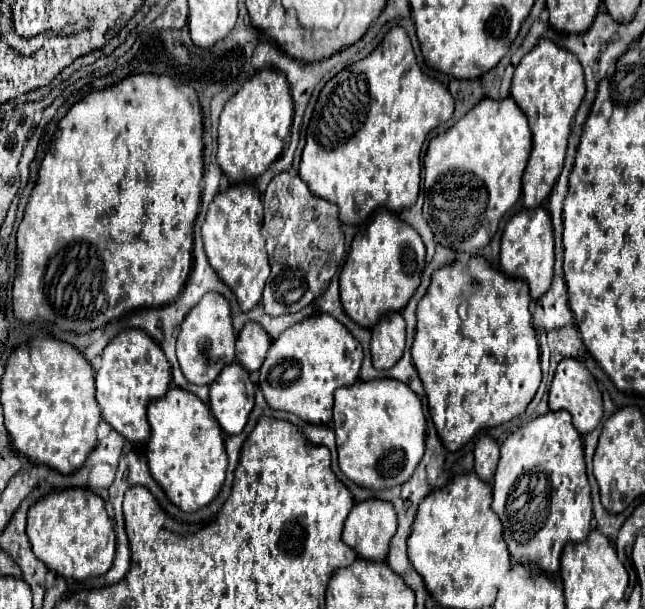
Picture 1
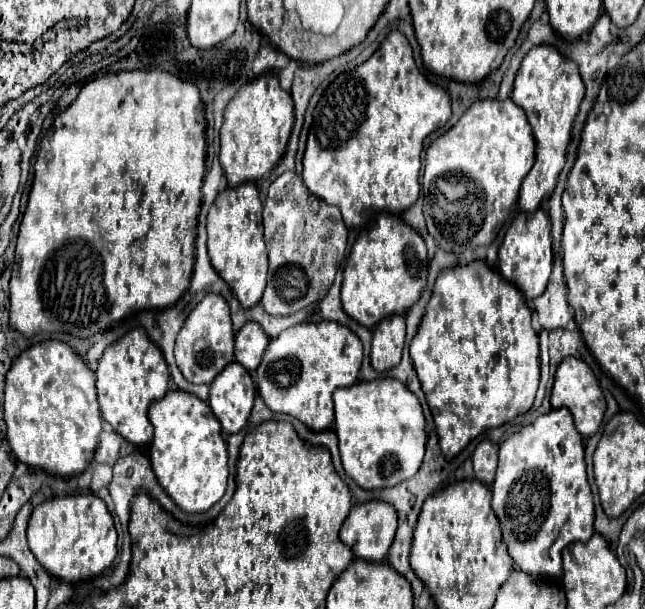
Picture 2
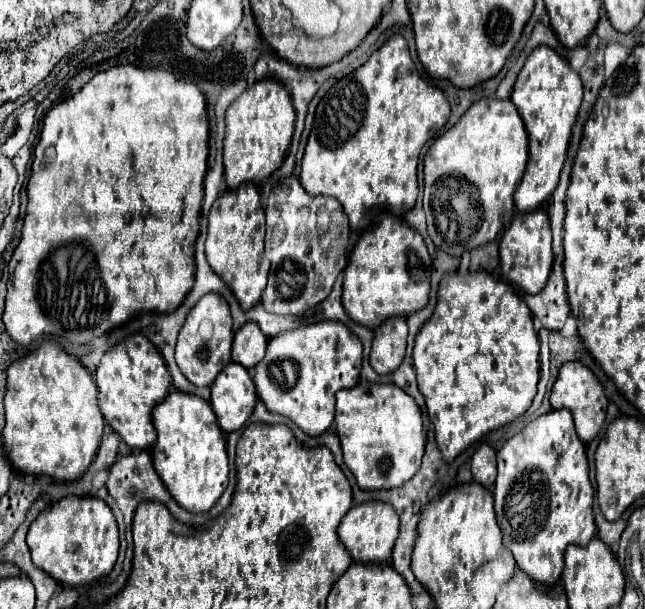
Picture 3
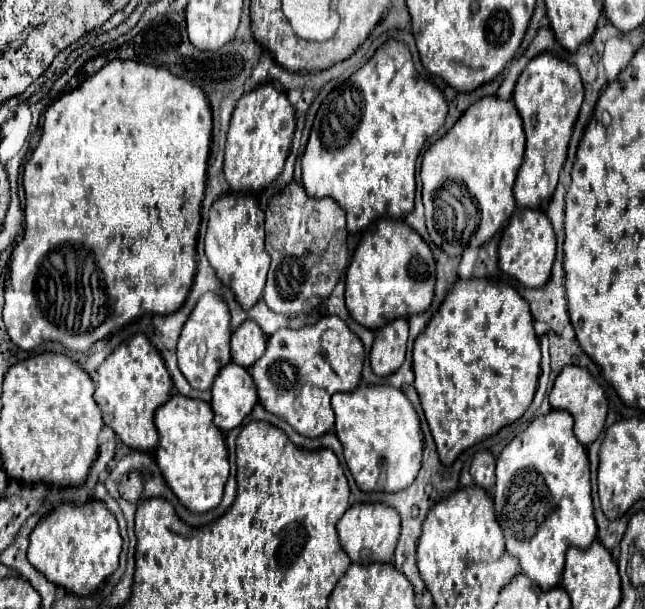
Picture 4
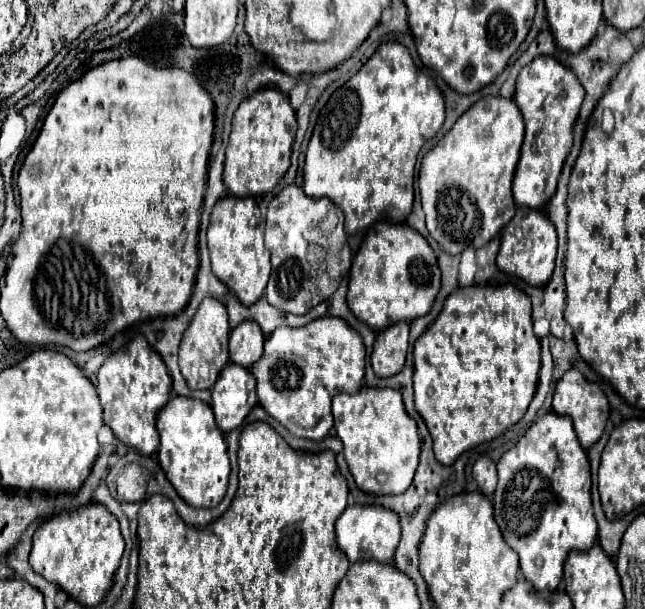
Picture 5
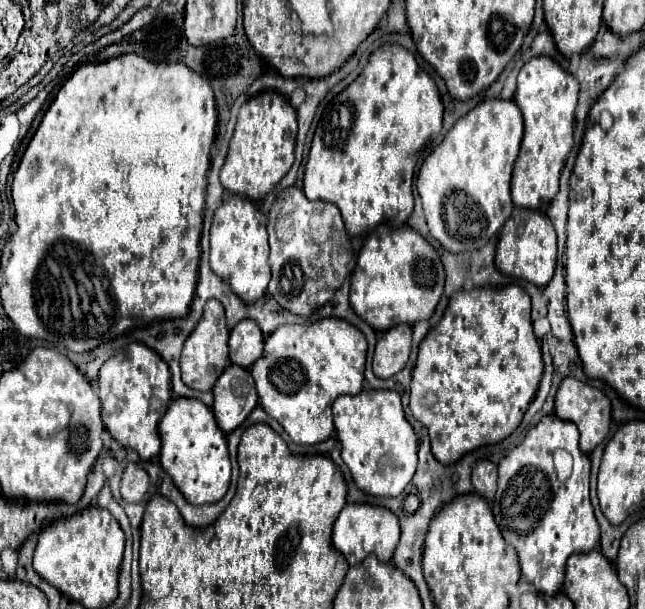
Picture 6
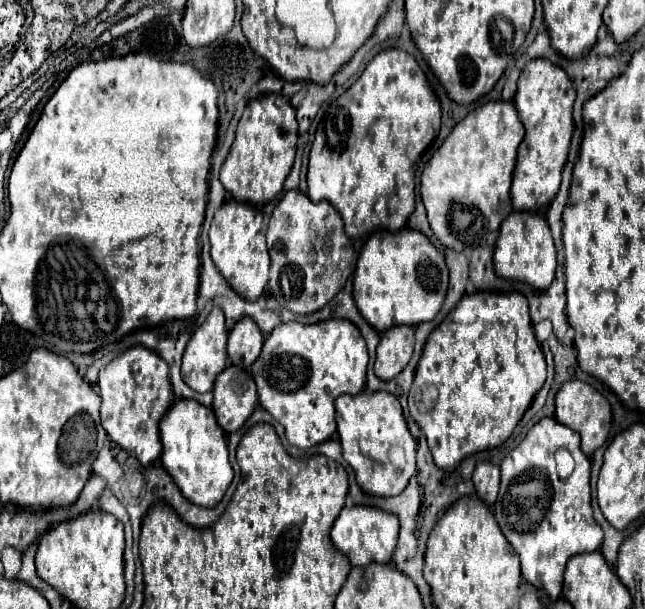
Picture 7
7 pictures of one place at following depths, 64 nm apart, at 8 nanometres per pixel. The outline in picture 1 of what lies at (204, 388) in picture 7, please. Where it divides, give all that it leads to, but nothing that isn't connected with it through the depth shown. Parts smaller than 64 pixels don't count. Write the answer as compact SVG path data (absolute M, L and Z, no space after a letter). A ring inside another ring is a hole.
M210 292L204 294L204 300L188 312L184 318L184 324L178 334L176 342L176 356L180 362L180 368L186 376L188 382L192 384L210 384L214 378L222 372L224 366L234 362L234 328L232 328L232 318L230 318L230 304L224 296Z

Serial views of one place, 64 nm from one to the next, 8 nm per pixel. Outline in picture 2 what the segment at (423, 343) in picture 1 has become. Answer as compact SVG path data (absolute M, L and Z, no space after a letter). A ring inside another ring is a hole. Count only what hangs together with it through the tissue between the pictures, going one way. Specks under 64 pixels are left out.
M482 260L446 268L436 278L418 332L410 342L410 356L434 416L440 448L446 458L464 450L480 432L498 428L530 410L540 382L538 336L530 316L524 292Z

